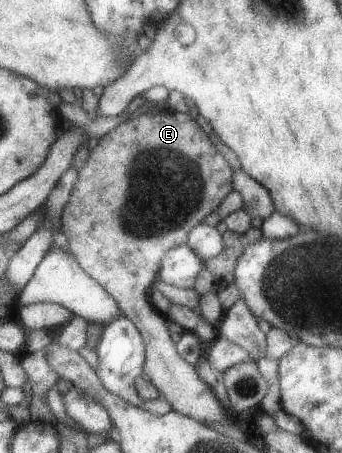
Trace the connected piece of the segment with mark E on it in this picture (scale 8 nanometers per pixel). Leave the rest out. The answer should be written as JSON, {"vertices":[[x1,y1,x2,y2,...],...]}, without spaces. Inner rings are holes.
{"vertices":[[163,109,162,112,153,110,151,113,147,112,139,115,130,114,126,117,128,118,127,121,125,119,125,122,123,121,123,123,116,126,114,130,111,130,101,139,100,144,92,151,92,156,88,164,83,167,83,169,80,169,79,183,73,192,72,202,67,206,64,213,63,231,69,236,71,250,77,256,77,259,79,259,81,265,83,265,95,279,98,279,107,288,107,291,117,299,124,315,131,318,131,321,142,335,146,349,143,375,149,378,149,381,158,389,162,401,167,401,171,404,172,409,177,413,195,418,197,421,234,425,234,421,236,421,235,413,232,414,226,411,221,405,221,402,217,399,216,393,212,390,212,387,199,377,195,367,187,363,181,355,178,355,176,343,173,342,171,333,167,328,170,322,169,318,157,310,151,300,154,281,159,278,163,257,165,257,170,249,187,244,188,237,194,227,200,224,206,215,216,211,223,199,225,199,225,196,234,189,234,169,231,168,231,165,225,160,221,152,215,148,215,145,211,143,208,133,203,131,203,128,197,124,197,120,190,116,189,113,177,112,173,109]]}

